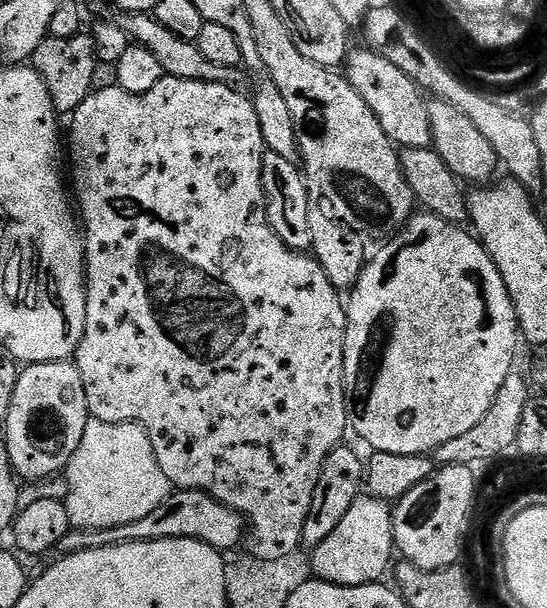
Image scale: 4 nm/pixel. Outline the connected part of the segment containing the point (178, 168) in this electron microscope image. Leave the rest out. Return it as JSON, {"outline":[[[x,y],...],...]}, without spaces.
{"outline":[[[165,76],[165,77],[163,77],[163,78],[160,78],[160,79],[159,79],[159,80],[158,80],[158,84],[154,84],[154,88],[150,88],[150,92],[142,92],[142,93],[141,93],[141,94],[135,94],[135,93],[134,93],[134,92],[126,92],[126,91],[125,91],[125,90],[124,90],[124,89],[123,89],[123,88],[122,88],[122,87],[121,87],[121,86],[117,86],[117,85],[116,85],[116,86],[115,86],[115,87],[114,87],[114,88],[106,88],[106,89],[105,89],[105,90],[93,90],[93,91],[92,91],[92,93],[91,93],[91,94],[88,94],[88,95],[87,95],[87,96],[86,96],[86,100],[82,100],[82,104],[78,104],[78,108],[77,108],[77,109],[76,109],[76,110],[73,110],[73,111],[72,111],[72,113],[71,113],[71,115],[70,115],[70,121],[72,121],[72,127],[70,127],[70,128],[69,128],[69,130],[68,130],[68,158],[69,158],[69,160],[70,160],[70,161],[72,161],[72,178],[71,178],[71,174],[70,174],[70,186],[71,186],[71,189],[72,189],[72,190],[73,190],[73,191],[74,191],[74,202],[75,202],[75,205],[76,205],[76,206],[77,206],[77,207],[78,207],[78,218],[79,218],[79,221],[80,221],[80,222],[81,222],[81,223],[82,223],[82,233],[83,233],[83,235],[84,235],[84,265],[85,265],[85,267],[86,267],[86,285],[87,285],[87,287],[88,287],[88,291],[87,291],[87,292],[86,292],[86,328],[85,328],[85,329],[84,329],[84,335],[83,335],[83,336],[82,336],[82,340],[81,340],[81,341],[80,341],[80,343],[79,343],[79,344],[78,344],[78,348],[77,348],[77,349],[76,349],[76,352],[75,352],[75,355],[74,355],[74,361],[75,361],[75,364],[76,364],[76,367],[77,367],[77,368],[78,368],[78,372],[79,372],[79,373],[80,373],[80,375],[81,375],[81,376],[82,376],[82,388],[86,388],[86,404],[87,404],[87,405],[88,405],[88,412],[89,412],[89,415],[91,415],[91,417],[92,417],[92,418],[97,418],[97,419],[98,419],[98,420],[102,420],[102,421],[103,421],[103,422],[105,422],[105,423],[106,423],[106,424],[122,424],[122,423],[123,423],[123,422],[137,422],[137,424],[138,424],[138,425],[140,425],[140,427],[142,427],[142,429],[144,429],[144,431],[146,431],[146,432],[147,432],[147,434],[148,434],[148,435],[149,435],[149,436],[150,436],[150,444],[154,444],[154,456],[158,456],[158,465],[159,465],[159,466],[160,466],[160,467],[162,467],[162,472],[166,472],[166,480],[170,480],[170,481],[171,481],[171,482],[172,482],[172,485],[173,485],[173,487],[176,487],[176,488],[179,488],[179,489],[182,489],[182,490],[205,490],[205,491],[206,491],[206,492],[207,492],[207,494],[209,494],[209,495],[210,495],[210,496],[214,496],[214,500],[218,500],[218,501],[219,501],[219,502],[221,502],[221,503],[222,503],[222,504],[226,504],[226,505],[227,505],[227,506],[229,506],[229,508],[231,508],[231,509],[232,509],[232,510],[237,510],[237,511],[238,511],[238,513],[240,513],[240,515],[241,515],[241,516],[243,516],[243,517],[244,517],[244,521],[245,521],[245,523],[246,523],[246,526],[247,526],[247,529],[248,529],[248,531],[247,531],[247,534],[246,534],[246,546],[247,546],[247,542],[248,542],[248,548],[246,548],[246,550],[247,550],[247,553],[248,553],[248,554],[249,554],[249,555],[252,555],[252,556],[254,556],[254,557],[256,557],[256,558],[257,558],[257,559],[258,559],[258,560],[275,560],[275,559],[281,559],[281,557],[282,557],[282,556],[290,556],[290,555],[291,555],[291,554],[294,554],[294,553],[296,553],[296,551],[299,551],[299,550],[300,550],[300,549],[301,549],[301,546],[302,546],[302,528],[303,528],[303,527],[304,527],[304,525],[305,525],[305,524],[306,524],[306,515],[307,515],[307,514],[309,514],[309,513],[310,513],[310,500],[314,500],[314,488],[318,488],[318,476],[322,476],[322,464],[326,464],[326,456],[330,456],[330,452],[334,452],[334,451],[335,451],[335,450],[336,450],[336,447],[337,447],[337,446],[339,446],[339,445],[341,445],[341,443],[343,443],[343,442],[344,442],[344,441],[345,441],[345,438],[344,438],[344,433],[346,433],[346,432],[347,432],[347,434],[348,434],[348,433],[349,433],[349,430],[350,430],[350,425],[349,425],[349,421],[348,421],[348,414],[347,414],[347,408],[348,408],[348,401],[347,401],[347,400],[346,400],[346,396],[345,396],[345,395],[344,395],[344,341],[345,341],[345,340],[346,340],[346,328],[347,328],[347,327],[348,327],[348,311],[347,311],[347,309],[346,309],[346,306],[345,306],[345,303],[344,303],[344,302],[343,302],[343,301],[342,301],[342,294],[341,294],[341,291],[339,291],[339,290],[337,290],[337,289],[336,289],[336,286],[335,286],[335,285],[334,285],[334,283],[332,283],[332,281],[330,281],[330,280],[329,280],[329,278],[328,278],[328,277],[327,277],[327,276],[326,276],[326,272],[325,272],[325,271],[324,271],[324,270],[323,270],[323,269],[322,269],[322,267],[320,267],[320,264],[319,264],[319,262],[317,262],[317,261],[316,261],[316,259],[315,259],[315,257],[313,257],[313,255],[312,255],[312,254],[311,254],[311,253],[308,253],[308,252],[301,252],[301,251],[299,251],[299,250],[291,250],[291,248],[289,248],[289,247],[288,247],[288,246],[287,246],[287,245],[286,245],[286,244],[282,244],[282,240],[278,240],[278,236],[277,236],[277,235],[276,235],[276,233],[275,233],[275,232],[274,232],[274,228],[270,228],[270,220],[269,220],[269,219],[268,219],[268,213],[267,213],[267,212],[266,212],[266,196],[265,196],[265,195],[264,195],[264,189],[263,189],[263,188],[262,188],[262,160],[263,160],[263,159],[264,159],[264,152],[265,152],[265,149],[266,149],[266,147],[265,147],[265,144],[264,144],[264,141],[263,141],[263,140],[262,140],[262,128],[261,128],[261,126],[259,126],[259,124],[258,124],[258,112],[254,112],[254,108],[253,108],[253,107],[252,107],[252,99],[251,99],[251,97],[249,97],[249,95],[248,95],[248,94],[247,94],[247,93],[245,93],[245,94],[239,94],[239,92],[238,92],[238,91],[236,91],[236,89],[237,89],[237,87],[236,87],[236,86],[235,86],[235,85],[232,85],[232,84],[229,84],[229,83],[227,83],[227,82],[199,82],[199,81],[198,81],[198,80],[182,80],[182,79],[181,79],[181,78],[170,78],[170,77],[167,77],[167,76]]]}

